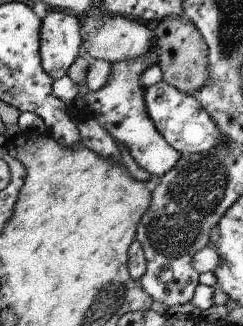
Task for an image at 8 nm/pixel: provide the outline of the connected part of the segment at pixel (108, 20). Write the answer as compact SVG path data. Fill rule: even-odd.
M89 16L85 17L85 22L80 28L83 37L82 54L91 60L103 58L110 63L121 60L139 58L149 52L149 48L155 43L153 30L143 24L139 24L135 19L123 16Z

